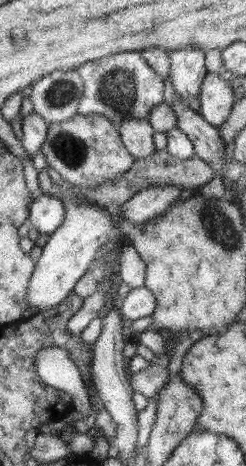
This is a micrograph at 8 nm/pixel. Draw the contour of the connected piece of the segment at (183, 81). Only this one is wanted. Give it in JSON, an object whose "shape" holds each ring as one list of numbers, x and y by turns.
{"shape":[[185,48,167,52,170,66,170,82,180,98,191,100,200,94,205,75,205,51,200,48]]}

